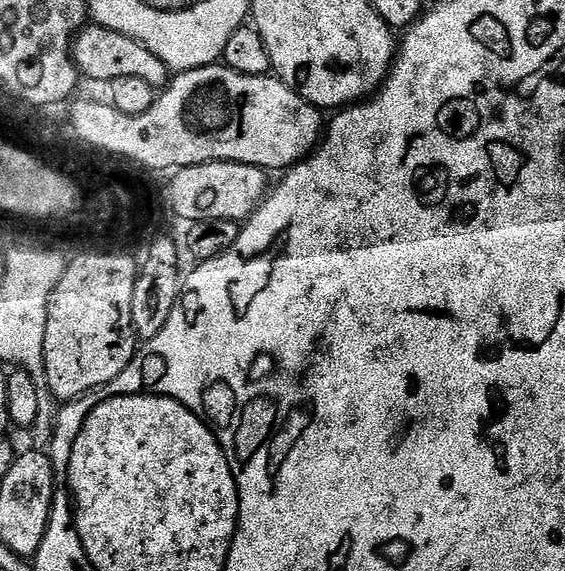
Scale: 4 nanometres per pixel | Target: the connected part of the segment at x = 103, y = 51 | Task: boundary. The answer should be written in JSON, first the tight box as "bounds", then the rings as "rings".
{"bounds":[73,25,171,89],"rings":[[[86,25],[77,32],[73,41],[73,63],[78,72],[101,85],[108,85],[119,77],[140,77],[154,89],[161,89],[168,84],[171,72],[151,49],[144,47],[139,41],[127,37],[123,33],[115,33],[115,29],[107,29],[96,25]]]}

